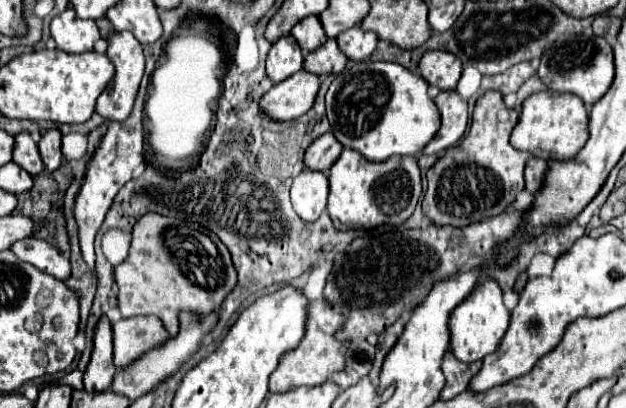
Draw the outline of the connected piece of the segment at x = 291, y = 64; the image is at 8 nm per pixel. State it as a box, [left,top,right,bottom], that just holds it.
[266,35,302,83]

